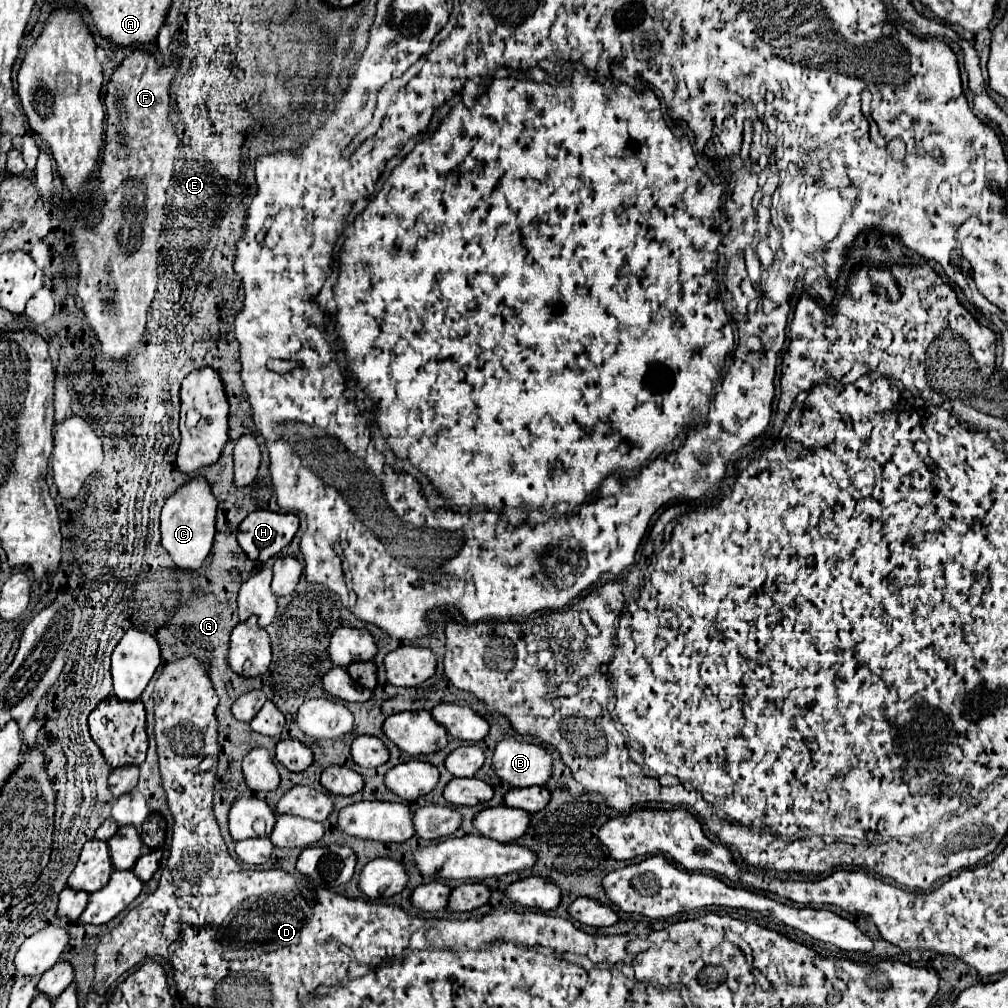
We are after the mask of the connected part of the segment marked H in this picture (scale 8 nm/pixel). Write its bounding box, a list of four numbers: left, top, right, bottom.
[237,510,299,562]

